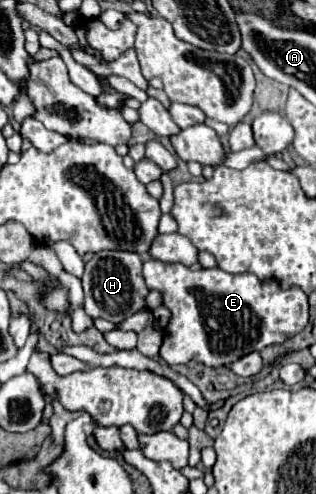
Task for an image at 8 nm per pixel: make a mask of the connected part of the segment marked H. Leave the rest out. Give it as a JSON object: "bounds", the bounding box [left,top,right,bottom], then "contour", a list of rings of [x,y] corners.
{"bounds":[83,251,149,323],"contour":[[[99,251],[85,263],[83,289],[85,289],[85,313],[93,319],[101,317],[111,323],[121,323],[125,317],[145,309],[145,297],[149,289],[145,287],[141,275],[141,257],[135,251]]]}

